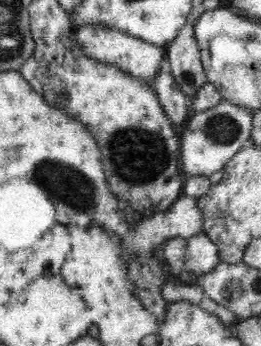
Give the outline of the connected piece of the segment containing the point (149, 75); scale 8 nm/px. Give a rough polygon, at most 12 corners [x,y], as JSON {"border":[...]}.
{"border":[[84,24],[86,55],[147,84],[165,49],[104,24]]}

